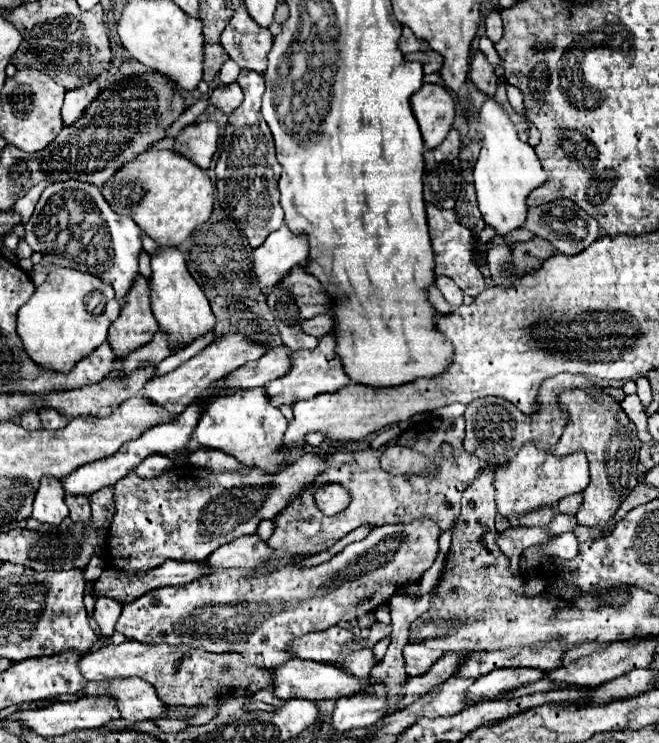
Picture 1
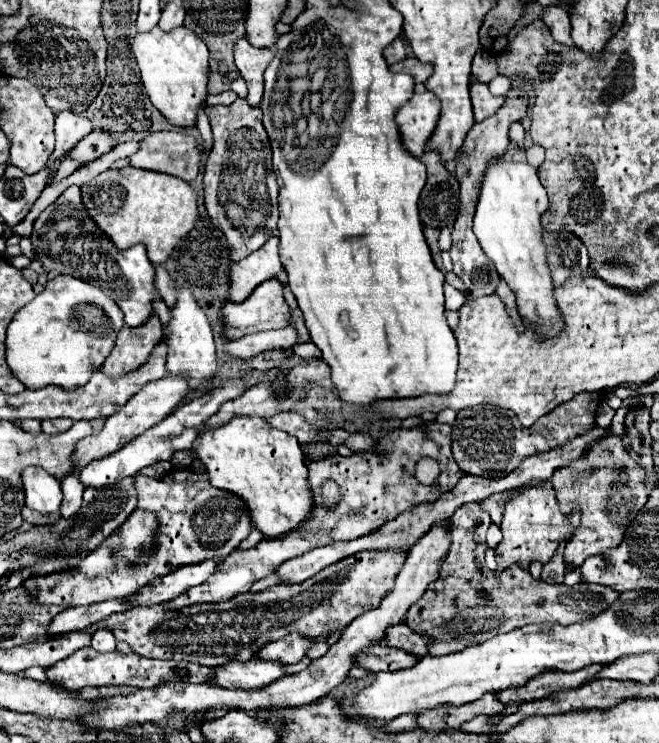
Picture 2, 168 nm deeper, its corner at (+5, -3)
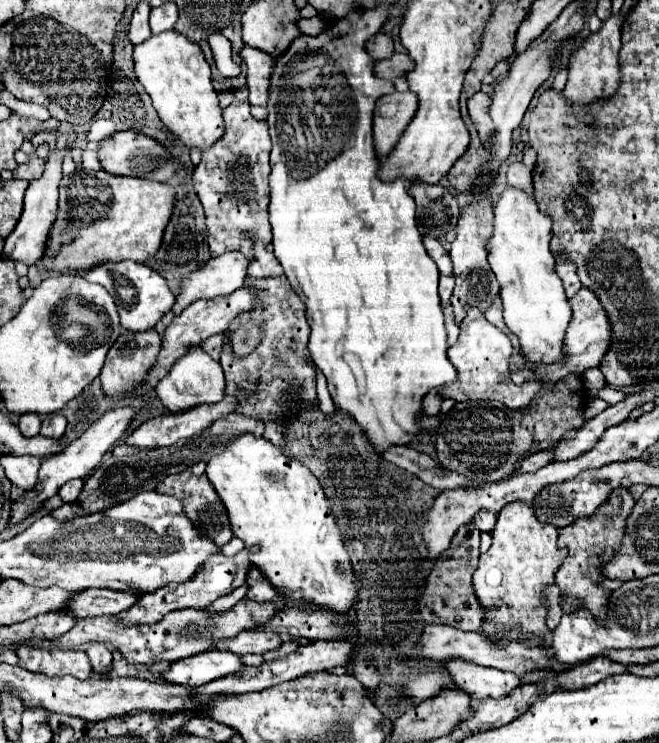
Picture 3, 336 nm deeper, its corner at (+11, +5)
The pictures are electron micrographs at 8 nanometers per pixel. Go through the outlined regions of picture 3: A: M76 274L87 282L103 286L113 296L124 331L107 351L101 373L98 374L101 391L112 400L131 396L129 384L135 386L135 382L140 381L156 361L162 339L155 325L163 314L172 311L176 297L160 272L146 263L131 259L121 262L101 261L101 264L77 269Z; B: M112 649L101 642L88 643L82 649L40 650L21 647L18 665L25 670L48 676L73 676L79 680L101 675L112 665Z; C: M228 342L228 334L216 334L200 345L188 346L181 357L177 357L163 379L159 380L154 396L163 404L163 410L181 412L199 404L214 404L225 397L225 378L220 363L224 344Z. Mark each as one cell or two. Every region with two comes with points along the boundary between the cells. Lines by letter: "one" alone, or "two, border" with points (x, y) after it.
A: two, border (154, 327), (142, 331), (124, 331)
B: two, border (85, 648), (86, 656), (95, 675)
C: two, border (200, 344), (211, 357), (219, 361)

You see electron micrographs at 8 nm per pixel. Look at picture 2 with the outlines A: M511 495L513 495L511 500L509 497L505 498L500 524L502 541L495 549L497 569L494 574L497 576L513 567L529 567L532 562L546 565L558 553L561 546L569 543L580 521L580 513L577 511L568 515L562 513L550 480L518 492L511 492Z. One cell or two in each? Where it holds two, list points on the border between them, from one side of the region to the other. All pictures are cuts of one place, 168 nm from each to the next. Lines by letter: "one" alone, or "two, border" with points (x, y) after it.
A: one

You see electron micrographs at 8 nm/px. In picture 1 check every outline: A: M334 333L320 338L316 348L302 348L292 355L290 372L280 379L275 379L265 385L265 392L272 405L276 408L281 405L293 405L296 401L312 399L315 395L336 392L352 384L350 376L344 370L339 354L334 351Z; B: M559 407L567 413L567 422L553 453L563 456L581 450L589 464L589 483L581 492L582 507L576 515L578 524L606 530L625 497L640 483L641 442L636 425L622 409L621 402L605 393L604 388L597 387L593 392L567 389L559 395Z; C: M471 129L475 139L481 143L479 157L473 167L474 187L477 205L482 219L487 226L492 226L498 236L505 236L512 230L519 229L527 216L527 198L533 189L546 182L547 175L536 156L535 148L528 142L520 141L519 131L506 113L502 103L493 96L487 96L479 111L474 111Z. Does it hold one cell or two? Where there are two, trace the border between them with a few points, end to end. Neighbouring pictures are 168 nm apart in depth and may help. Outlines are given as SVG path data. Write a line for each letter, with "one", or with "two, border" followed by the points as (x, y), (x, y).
A: one
B: one
C: one

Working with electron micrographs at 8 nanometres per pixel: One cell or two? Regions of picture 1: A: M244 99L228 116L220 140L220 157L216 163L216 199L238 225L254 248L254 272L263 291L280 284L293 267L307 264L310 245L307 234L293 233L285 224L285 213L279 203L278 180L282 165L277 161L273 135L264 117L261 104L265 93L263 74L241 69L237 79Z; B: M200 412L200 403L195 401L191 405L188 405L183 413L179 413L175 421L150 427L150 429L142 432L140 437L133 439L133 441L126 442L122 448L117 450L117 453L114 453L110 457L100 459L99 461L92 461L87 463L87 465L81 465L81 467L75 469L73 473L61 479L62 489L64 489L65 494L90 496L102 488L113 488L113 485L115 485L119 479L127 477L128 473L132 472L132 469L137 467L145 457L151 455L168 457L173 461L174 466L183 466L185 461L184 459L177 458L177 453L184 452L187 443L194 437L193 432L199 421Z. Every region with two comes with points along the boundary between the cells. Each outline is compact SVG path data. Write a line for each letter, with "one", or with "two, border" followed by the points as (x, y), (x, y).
A: two, border (284, 224), (274, 230), (254, 248)
B: one

